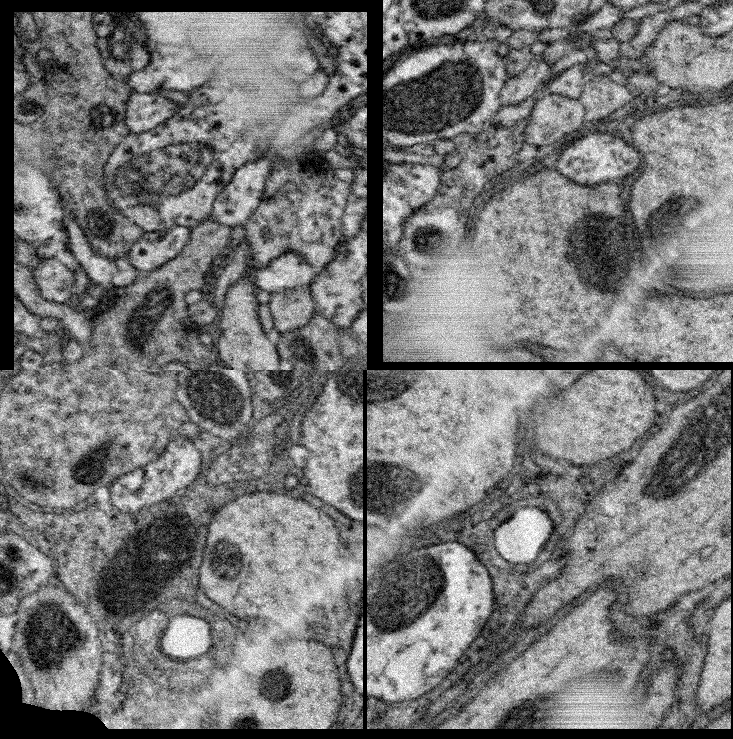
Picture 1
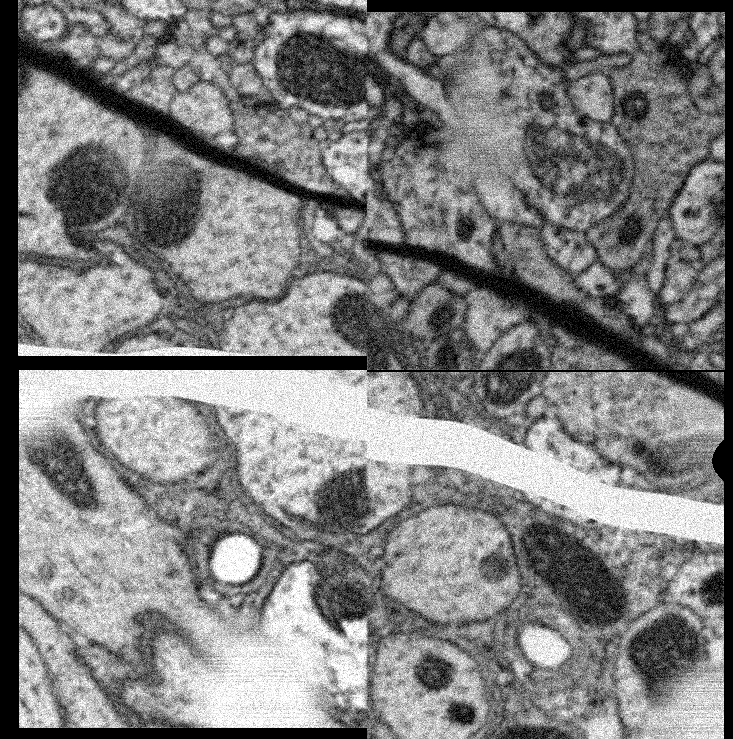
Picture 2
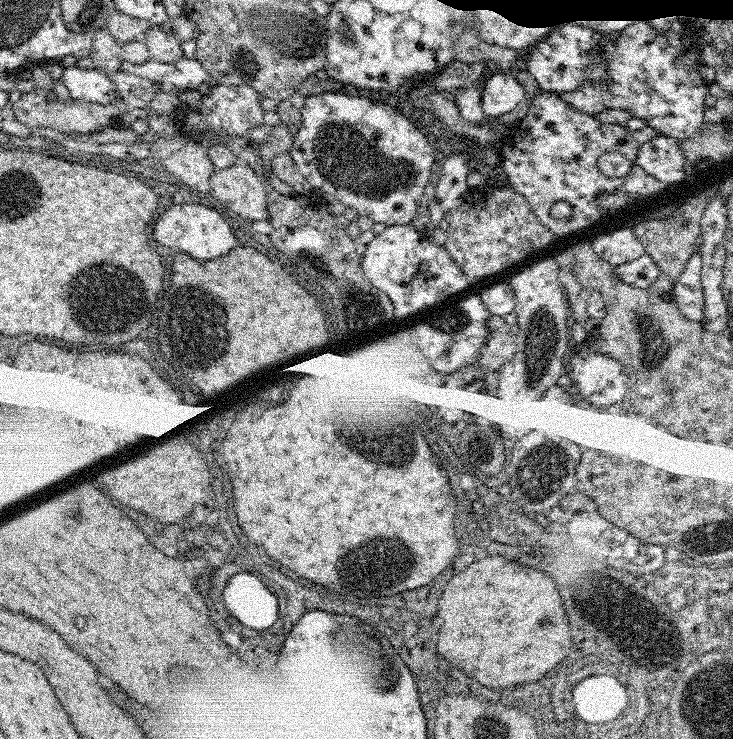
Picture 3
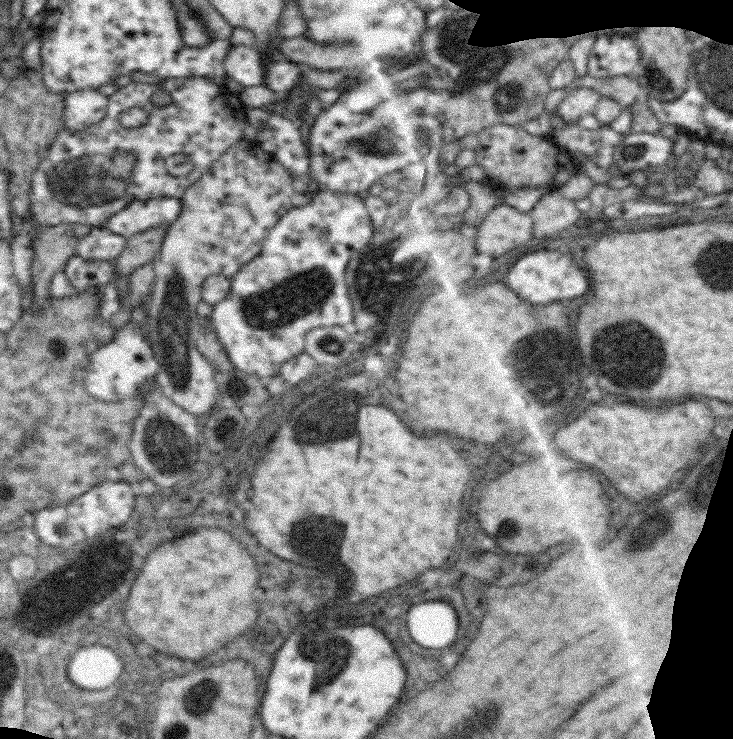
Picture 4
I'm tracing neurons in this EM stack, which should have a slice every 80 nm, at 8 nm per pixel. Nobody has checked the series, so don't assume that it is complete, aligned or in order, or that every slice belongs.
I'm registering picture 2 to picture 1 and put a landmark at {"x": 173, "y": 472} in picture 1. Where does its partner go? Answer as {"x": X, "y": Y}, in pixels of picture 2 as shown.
{"x": 553, "y": 444}

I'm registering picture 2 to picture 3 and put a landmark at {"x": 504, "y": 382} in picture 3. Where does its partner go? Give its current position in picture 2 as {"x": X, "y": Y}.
{"x": 470, "y": 321}

